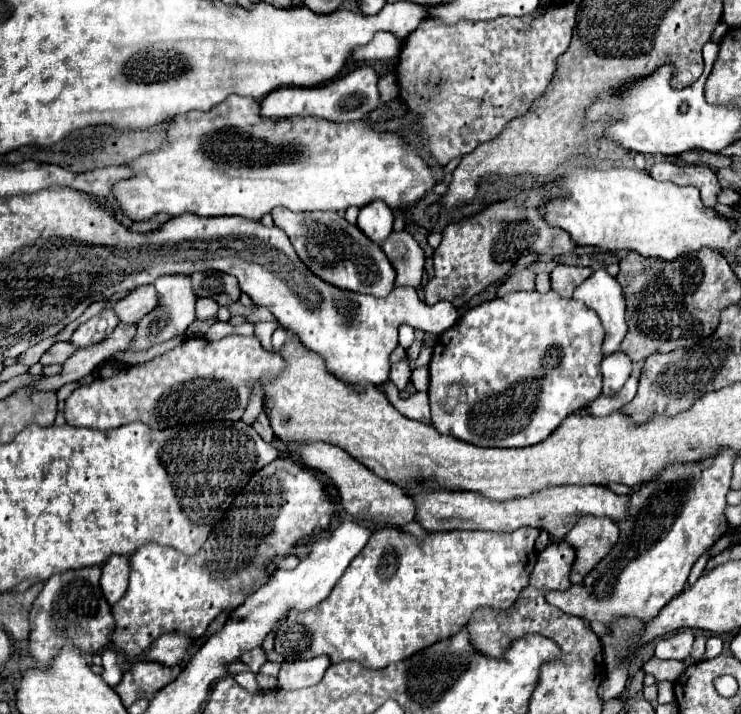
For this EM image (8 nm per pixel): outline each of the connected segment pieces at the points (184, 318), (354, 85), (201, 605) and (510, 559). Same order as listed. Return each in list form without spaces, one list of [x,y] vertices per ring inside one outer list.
[[[162,276],[154,282],[154,288],[158,292],[158,306],[140,320],[136,340],[130,346],[130,350],[146,350],[152,344],[166,342],[178,334],[184,334],[186,328],[196,320],[194,316],[194,304],[196,304],[196,294],[192,290],[192,280],[188,276]]]
[[[356,68],[354,72],[324,84],[316,88],[278,88],[270,92],[262,102],[262,118],[270,120],[282,120],[282,118],[294,118],[294,116],[316,116],[326,118],[330,122],[352,122],[360,120],[362,116],[370,114],[380,106],[378,98],[378,76],[372,68]]]
[[[276,458],[262,470],[258,470],[246,488],[242,490],[242,506],[228,510],[228,520],[220,522],[220,532],[206,540],[202,552],[194,556],[186,556],[172,546],[160,546],[160,544],[144,544],[130,556],[130,584],[122,600],[112,606],[112,614],[116,620],[116,630],[112,634],[112,642],[118,646],[116,650],[124,656],[140,656],[144,654],[150,644],[166,634],[166,632],[188,632],[194,638],[200,638],[208,624],[220,614],[220,612],[232,612],[238,608],[246,596],[248,588],[262,584],[266,564],[274,560],[278,554],[288,554],[300,538],[310,536],[314,528],[322,526],[326,528],[330,524],[330,518],[334,514],[334,504],[330,502],[322,480],[318,480],[316,472],[302,466],[300,462],[294,462],[290,458]]]
[[[382,528],[372,534],[366,548],[340,576],[334,592],[330,592],[318,608],[290,612],[290,616],[276,626],[276,652],[288,662],[328,656],[332,664],[352,660],[376,670],[386,668],[392,662],[400,662],[434,642],[454,636],[468,622],[472,612],[482,606],[494,610],[510,608],[520,590],[528,586],[528,576],[537,561],[534,545],[538,532],[540,530],[536,528],[520,528],[510,534],[454,530],[434,532],[426,536],[422,544],[414,544],[414,540],[410,540],[410,536],[402,536],[398,528]]]

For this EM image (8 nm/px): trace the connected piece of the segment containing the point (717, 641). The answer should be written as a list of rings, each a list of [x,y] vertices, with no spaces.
[[[710,636],[708,642],[706,642],[706,654],[704,654],[704,660],[716,658],[720,652],[722,652],[722,638],[718,638],[718,636]]]

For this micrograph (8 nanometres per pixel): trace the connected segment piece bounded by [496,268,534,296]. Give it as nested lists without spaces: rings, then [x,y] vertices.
[[[530,268],[514,272],[504,284],[498,286],[496,294],[502,296],[508,292],[518,292],[518,290],[534,290],[534,272]]]

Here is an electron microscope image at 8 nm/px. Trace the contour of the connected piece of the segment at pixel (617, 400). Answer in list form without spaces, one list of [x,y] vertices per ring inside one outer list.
[[[630,376],[628,382],[622,386],[620,392],[616,392],[614,396],[602,396],[600,394],[594,402],[590,402],[586,406],[586,412],[590,416],[608,416],[608,414],[620,410],[624,404],[628,404],[634,398],[636,388],[638,388],[638,378],[636,376]]]

